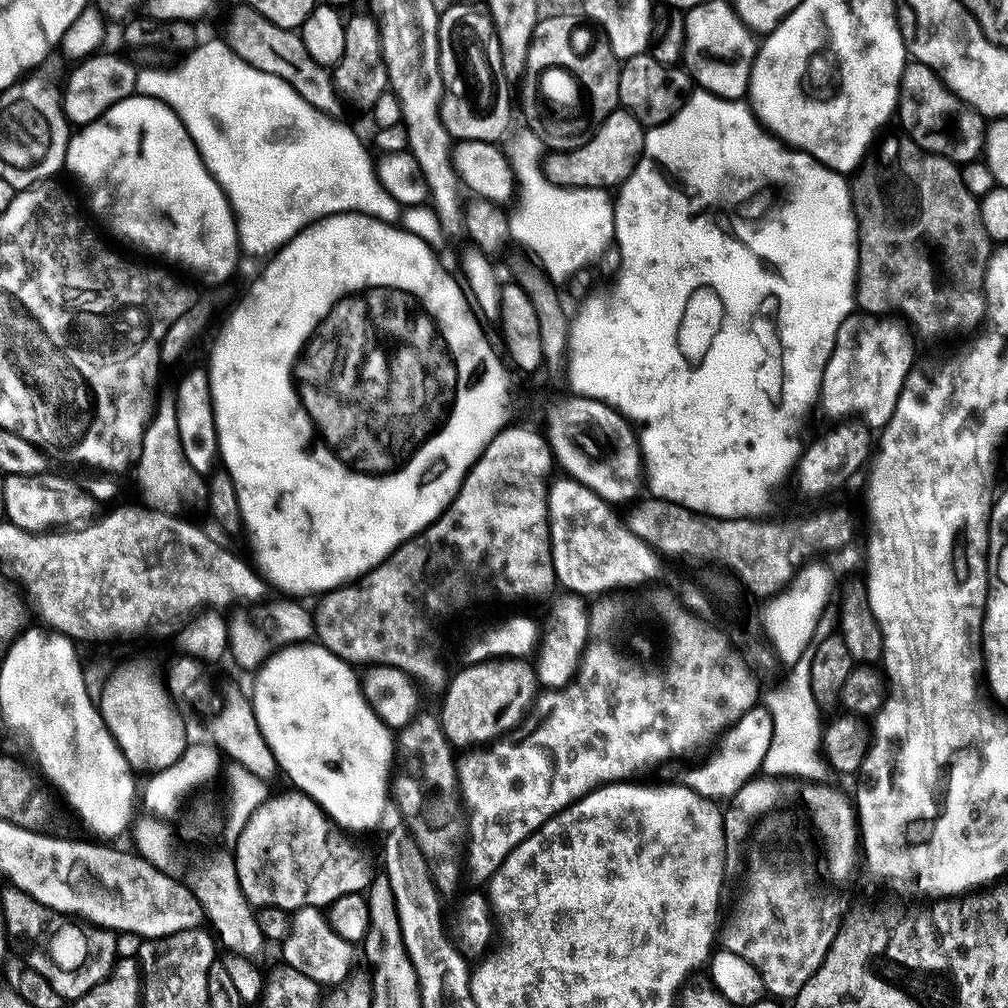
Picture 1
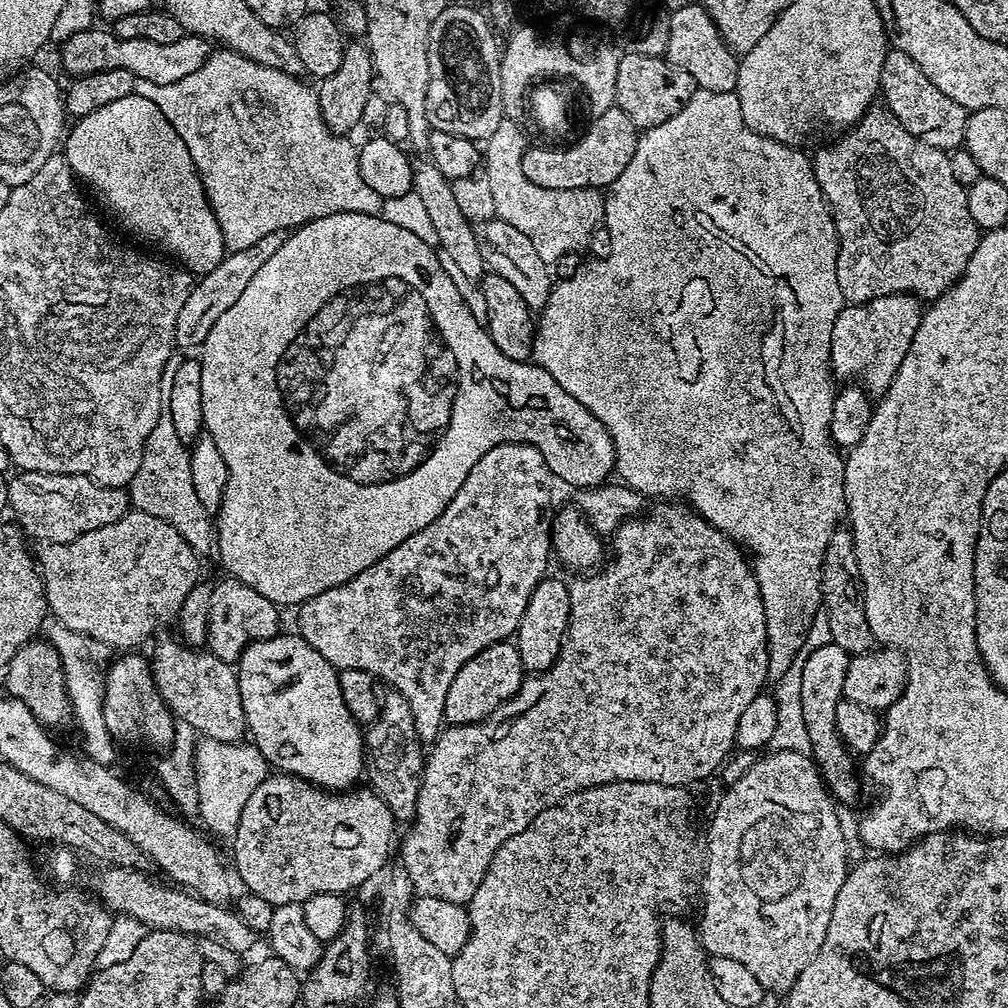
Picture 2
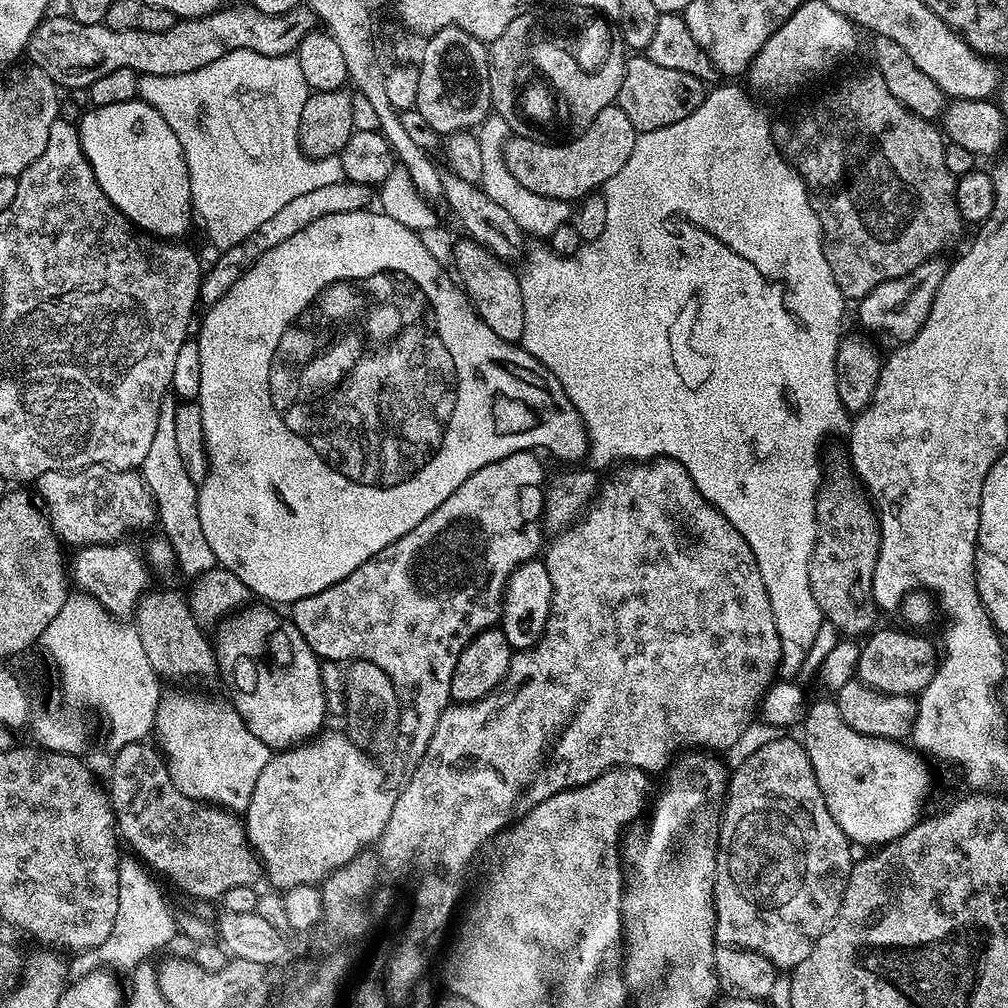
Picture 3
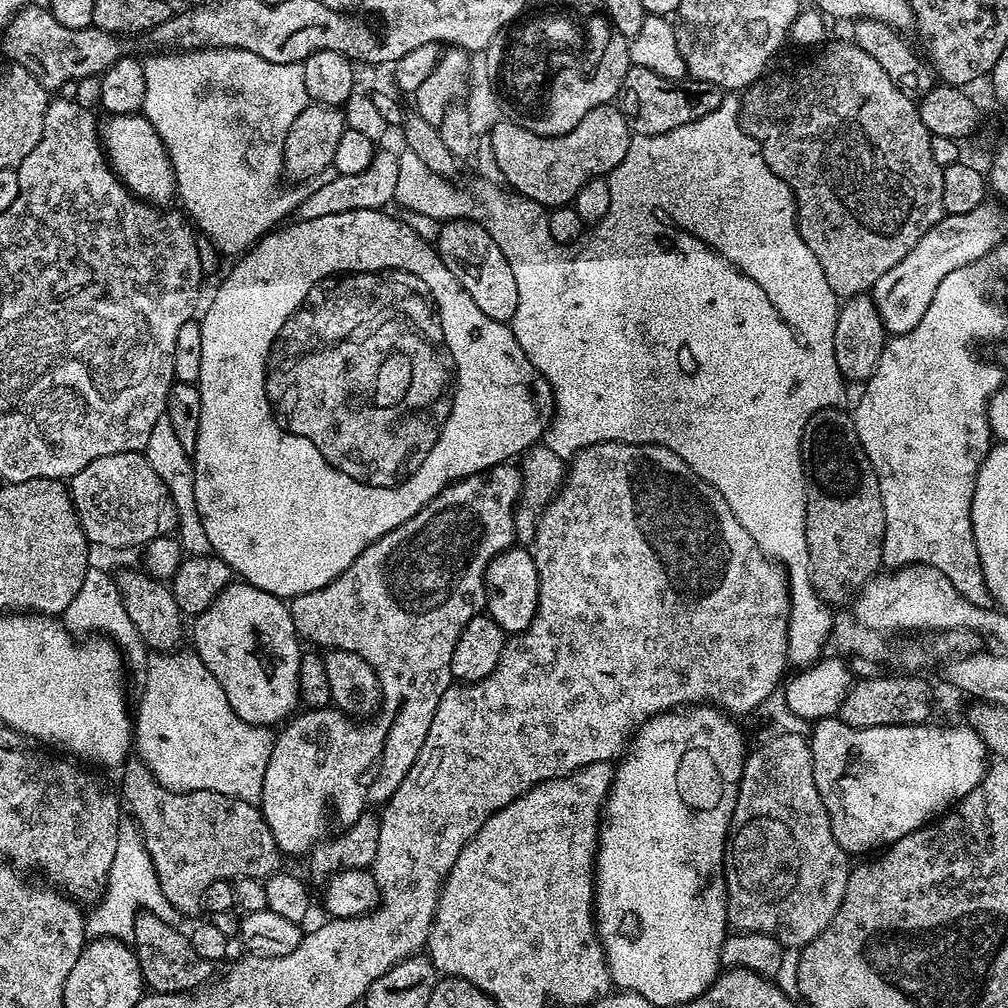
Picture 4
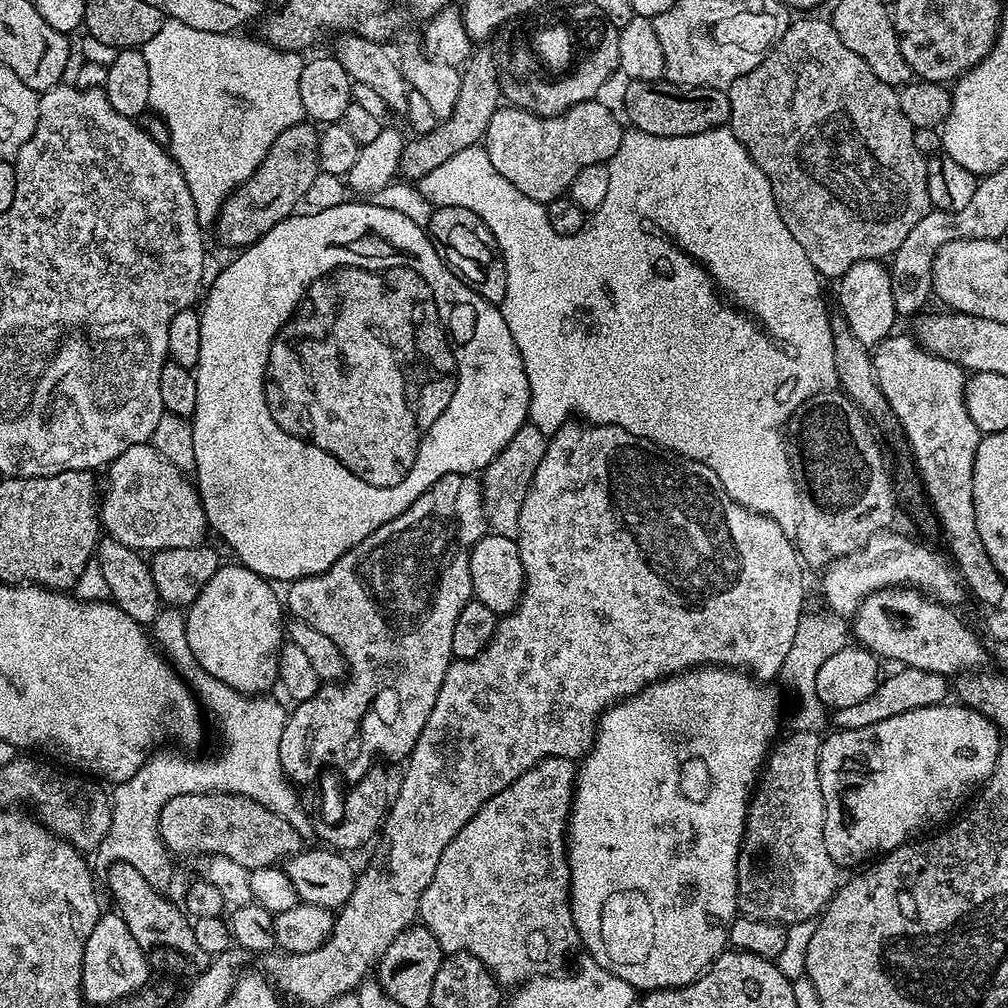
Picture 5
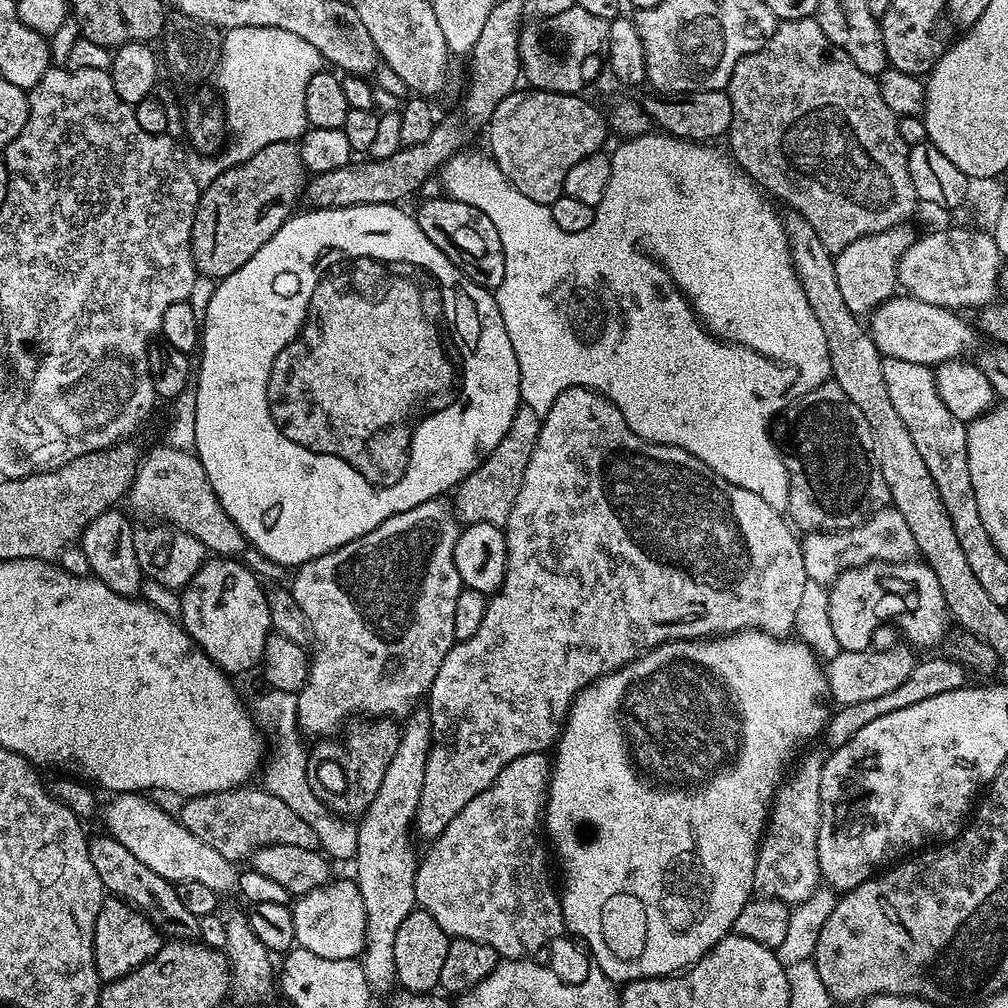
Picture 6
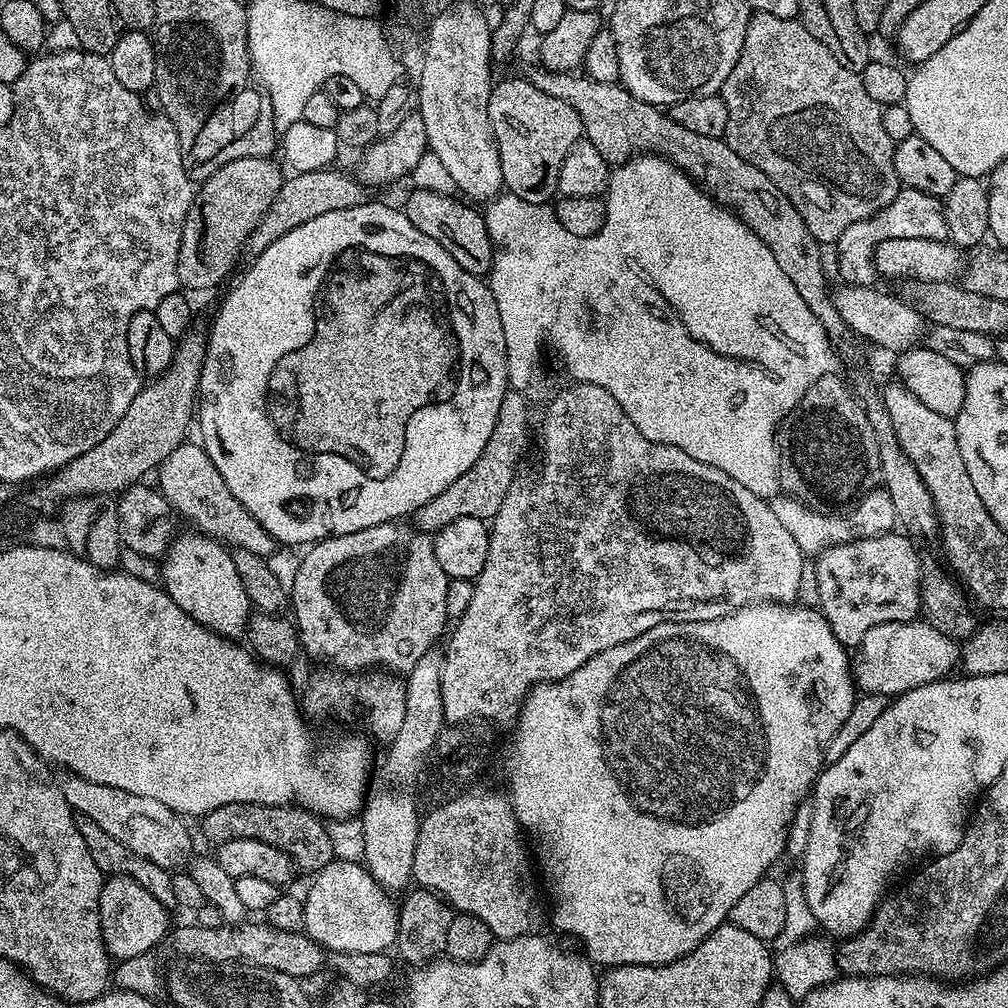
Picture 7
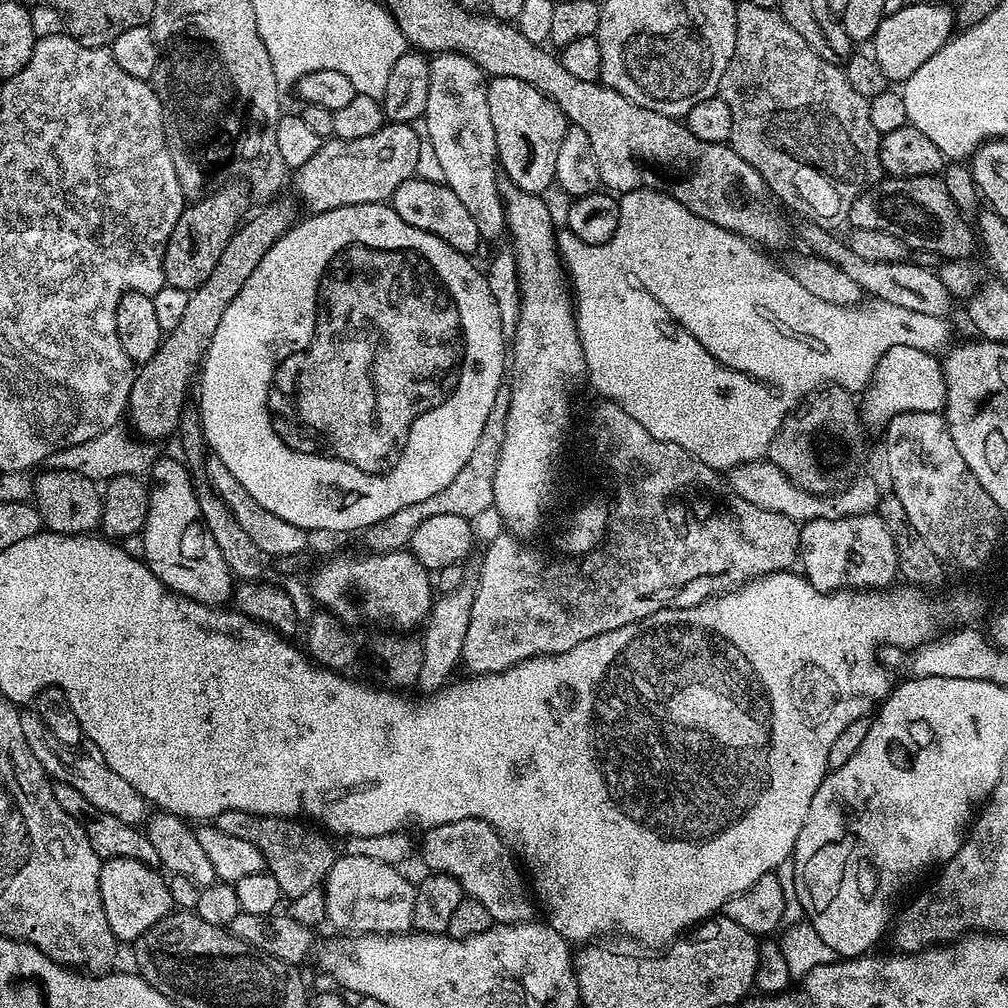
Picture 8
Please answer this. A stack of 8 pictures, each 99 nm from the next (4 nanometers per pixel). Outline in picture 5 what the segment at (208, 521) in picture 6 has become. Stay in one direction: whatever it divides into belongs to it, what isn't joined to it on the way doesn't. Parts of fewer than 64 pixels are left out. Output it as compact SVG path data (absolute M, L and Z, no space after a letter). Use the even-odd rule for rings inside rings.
M151 443L139 444L138 446L130 446L130 450L126 450L122 454L118 454L118 458L114 458L111 464L107 465L106 473L108 472L108 481L103 481L102 495L100 498L100 522L103 531L109 537L118 542L122 542L122 546L130 546L136 549L141 554L151 554L161 552L167 548L195 548L205 543L204 535L209 535L208 519L204 513L204 507L200 501L199 491L191 479L185 473L181 472L178 466L174 466L156 448L153 448Z

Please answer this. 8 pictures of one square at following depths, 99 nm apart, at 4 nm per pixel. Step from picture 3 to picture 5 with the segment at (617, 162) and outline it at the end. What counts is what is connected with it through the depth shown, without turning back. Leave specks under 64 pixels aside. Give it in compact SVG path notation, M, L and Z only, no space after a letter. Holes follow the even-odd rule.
M599 99L587 100L570 106L560 116L535 116L533 112L521 108L500 106L490 118L482 146L488 152L490 162L494 162L494 170L498 170L498 174L502 174L502 178L506 178L510 186L518 186L518 190L522 190L526 198L534 198L538 203L547 206L551 200L563 197L569 191L574 178L586 166L607 165L608 159L616 155L625 129L620 128L621 117L616 117L606 105L600 103Z

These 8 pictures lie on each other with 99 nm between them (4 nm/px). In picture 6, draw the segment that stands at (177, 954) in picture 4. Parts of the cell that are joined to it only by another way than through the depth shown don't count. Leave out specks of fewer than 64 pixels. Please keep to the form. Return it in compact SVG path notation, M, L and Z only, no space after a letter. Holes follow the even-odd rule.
M109 834L102 836L93 835L88 841L90 850L90 862L94 862L94 870L98 870L98 878L102 878L102 886L105 893L111 894L115 899L125 900L127 904L137 908L147 916L148 921L155 926L161 937L173 940L195 941L199 937L200 917L190 914L190 910L182 907L176 893L176 885L171 884L162 874L154 874L150 866L145 866Z

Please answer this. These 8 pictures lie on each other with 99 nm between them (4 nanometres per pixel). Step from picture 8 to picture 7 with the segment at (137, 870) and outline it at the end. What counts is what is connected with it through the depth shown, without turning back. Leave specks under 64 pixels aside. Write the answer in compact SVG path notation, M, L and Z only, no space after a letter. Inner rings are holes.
M108 876L100 891L100 925L102 938L109 956L119 962L138 958L138 954L153 951L156 943L163 941L170 931L169 909L146 886L138 886L129 876Z

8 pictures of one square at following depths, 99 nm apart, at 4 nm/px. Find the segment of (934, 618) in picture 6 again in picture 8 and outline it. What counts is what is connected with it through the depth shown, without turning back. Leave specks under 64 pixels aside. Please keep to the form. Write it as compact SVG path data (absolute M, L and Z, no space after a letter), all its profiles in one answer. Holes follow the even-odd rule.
M875 511L862 516L843 516L842 518L818 518L806 520L799 525L800 554L799 558L805 566L803 577L819 592L842 592L845 590L884 590L897 579L900 563L890 538L890 530L886 530L886 522Z

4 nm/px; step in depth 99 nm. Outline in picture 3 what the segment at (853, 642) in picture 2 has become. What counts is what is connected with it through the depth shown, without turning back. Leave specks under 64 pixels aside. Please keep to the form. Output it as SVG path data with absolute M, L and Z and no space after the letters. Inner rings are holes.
M844 454L832 456L829 458L828 464L826 460L826 463L823 465L820 492L816 496L816 545L814 546L814 554L810 558L810 590L814 590L814 602L818 602L821 617L833 623L841 637L860 636L859 638L864 638L877 627L876 616L878 617L878 609L872 597L872 579L874 578L874 566L876 565L879 553L880 519L876 517L876 509L872 507L872 501L868 499L868 494L864 490L864 485L860 483L859 476L852 471L851 459Z

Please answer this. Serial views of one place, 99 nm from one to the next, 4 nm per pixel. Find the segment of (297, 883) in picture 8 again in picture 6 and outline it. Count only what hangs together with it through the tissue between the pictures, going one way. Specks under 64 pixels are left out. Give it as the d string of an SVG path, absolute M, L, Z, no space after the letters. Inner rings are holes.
M245 786L231 788L205 796L189 796L178 811L178 819L194 838L202 838L206 846L214 846L222 858L233 862L247 861L259 848L271 844L282 846L302 846L302 850L317 850L320 843L302 818L282 802L282 798L274 798L263 786Z

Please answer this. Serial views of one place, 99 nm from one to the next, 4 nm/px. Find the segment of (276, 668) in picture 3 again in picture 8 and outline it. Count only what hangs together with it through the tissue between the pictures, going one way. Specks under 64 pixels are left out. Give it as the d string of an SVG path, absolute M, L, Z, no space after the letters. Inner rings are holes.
M160 460L152 468L148 513L142 529L145 540L143 561L170 590L194 602L224 606L233 599L234 577L226 566L226 558L222 558L218 545L214 538L210 538L210 530L204 524L194 476L177 460Z

